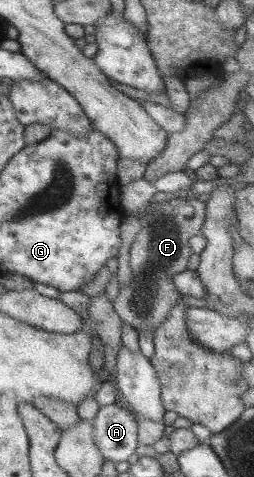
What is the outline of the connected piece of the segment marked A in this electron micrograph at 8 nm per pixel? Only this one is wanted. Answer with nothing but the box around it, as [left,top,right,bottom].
[92,401,138,461]

